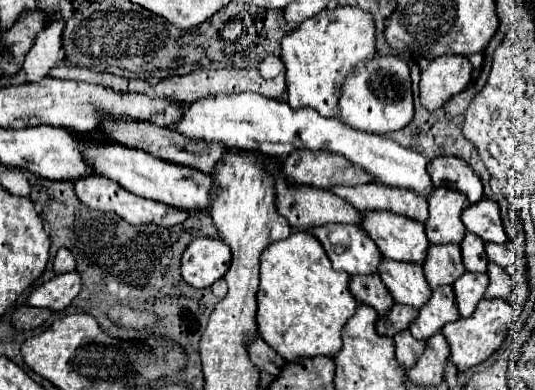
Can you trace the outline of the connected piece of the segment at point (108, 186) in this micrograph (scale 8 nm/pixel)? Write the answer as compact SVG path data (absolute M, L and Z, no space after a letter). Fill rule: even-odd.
M90 175L86 179L78 179L74 181L74 191L78 195L78 199L88 205L90 209L98 209L98 211L110 211L120 215L124 221L128 221L130 225L144 225L144 223L156 223L162 227L172 227L176 223L184 223L184 219L188 219L190 215L182 209L174 209L170 205L152 201L152 199L144 199L138 197L130 191L126 191L124 187L118 187L118 183L106 179L106 177L98 177L98 175Z

